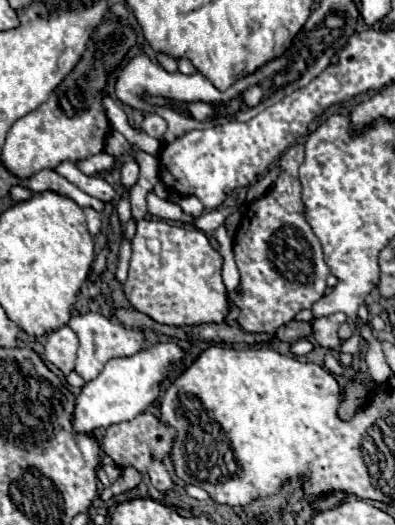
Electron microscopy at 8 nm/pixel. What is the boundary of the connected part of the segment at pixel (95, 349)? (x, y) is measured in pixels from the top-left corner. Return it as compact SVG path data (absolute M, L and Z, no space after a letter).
M86 312L82 316L74 316L68 326L76 332L78 340L80 340L80 346L78 346L78 356L76 356L76 372L86 380L94 380L94 376L98 376L104 368L104 364L110 360L110 358L122 358L122 356L132 356L134 352L140 350L142 346L142 332L136 332L136 330L128 330L128 328L122 328L120 324L104 318L102 314L94 314L94 312Z

